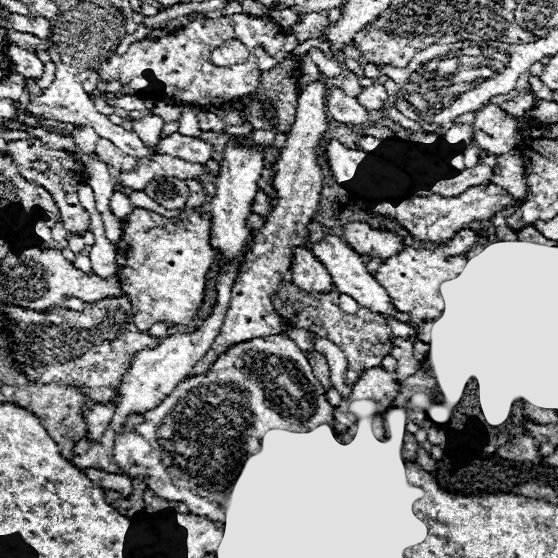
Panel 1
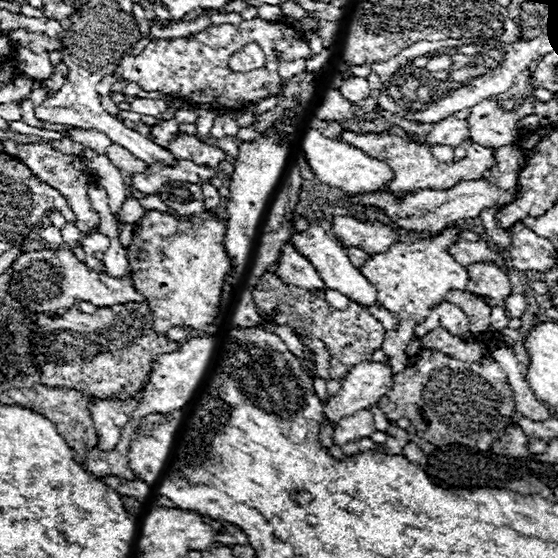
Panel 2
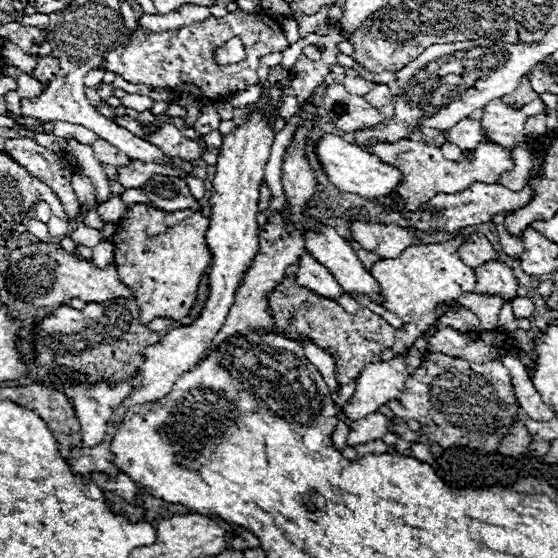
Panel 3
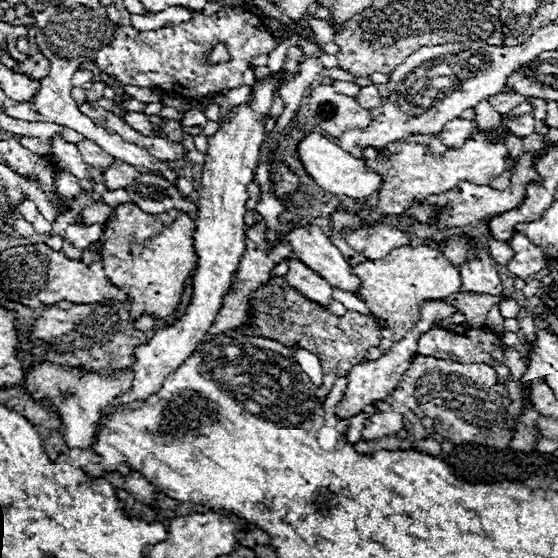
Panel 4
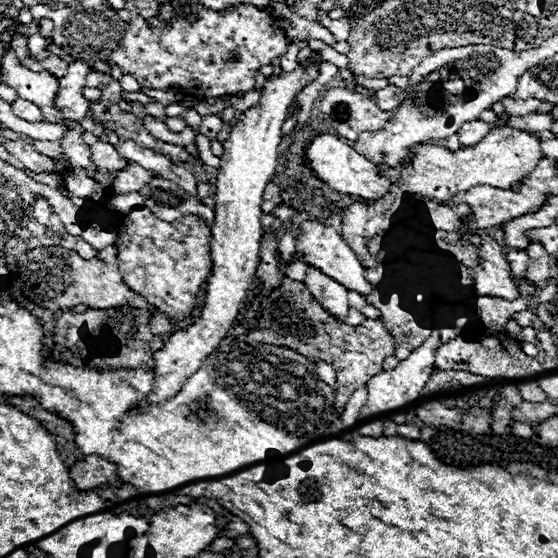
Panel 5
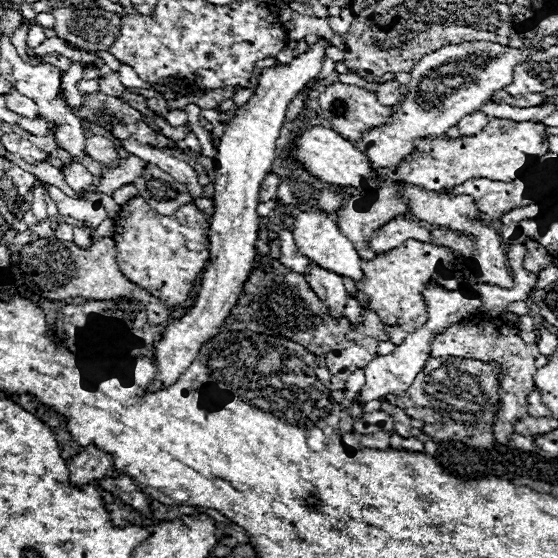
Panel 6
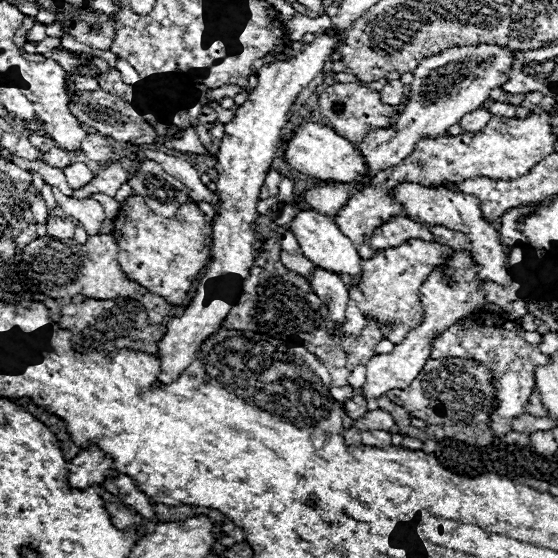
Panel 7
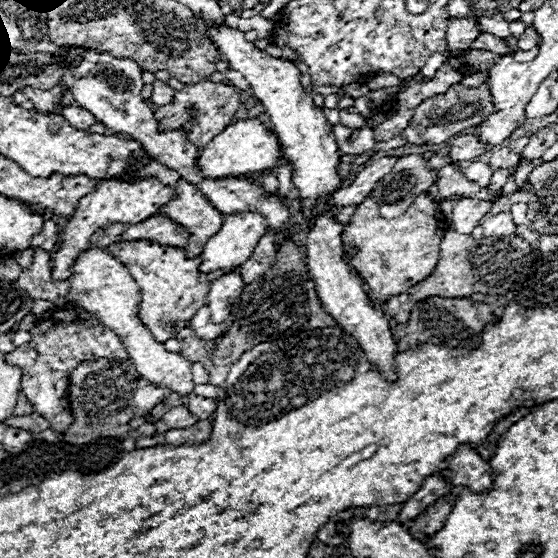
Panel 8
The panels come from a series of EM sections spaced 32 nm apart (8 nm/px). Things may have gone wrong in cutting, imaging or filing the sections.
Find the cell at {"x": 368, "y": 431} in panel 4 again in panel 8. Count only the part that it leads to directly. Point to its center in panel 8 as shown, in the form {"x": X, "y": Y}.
{"x": 180, "y": 417}

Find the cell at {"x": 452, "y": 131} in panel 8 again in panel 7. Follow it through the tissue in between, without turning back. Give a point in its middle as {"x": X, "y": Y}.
{"x": 113, "y": 116}

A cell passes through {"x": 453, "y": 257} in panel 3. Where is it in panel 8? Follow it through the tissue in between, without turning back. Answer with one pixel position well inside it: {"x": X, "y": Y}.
{"x": 172, "y": 290}

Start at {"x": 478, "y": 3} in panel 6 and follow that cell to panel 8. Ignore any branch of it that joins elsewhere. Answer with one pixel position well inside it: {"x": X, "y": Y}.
{"x": 160, "y": 35}

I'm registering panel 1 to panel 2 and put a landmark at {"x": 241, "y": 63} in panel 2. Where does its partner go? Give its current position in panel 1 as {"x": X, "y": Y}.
{"x": 224, "y": 57}

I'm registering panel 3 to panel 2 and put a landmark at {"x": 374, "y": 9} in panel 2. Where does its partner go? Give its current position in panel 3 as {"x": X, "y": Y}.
{"x": 394, "y": 16}

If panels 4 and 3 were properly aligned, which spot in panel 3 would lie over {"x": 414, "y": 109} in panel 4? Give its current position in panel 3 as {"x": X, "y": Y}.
{"x": 427, "y": 107}

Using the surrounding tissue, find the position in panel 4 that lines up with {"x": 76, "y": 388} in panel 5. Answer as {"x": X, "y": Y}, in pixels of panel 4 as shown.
{"x": 60, "y": 382}

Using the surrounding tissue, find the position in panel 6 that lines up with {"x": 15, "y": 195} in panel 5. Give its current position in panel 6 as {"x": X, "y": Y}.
{"x": 13, "y": 190}

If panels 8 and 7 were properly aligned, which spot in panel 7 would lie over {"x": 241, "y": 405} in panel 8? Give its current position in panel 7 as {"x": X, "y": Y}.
{"x": 316, "y": 405}

